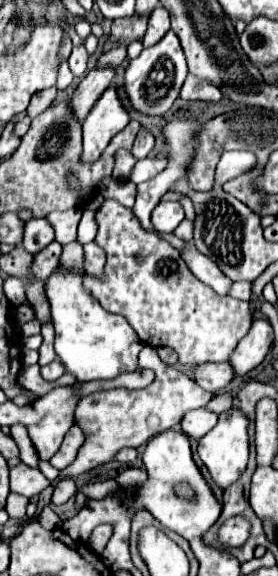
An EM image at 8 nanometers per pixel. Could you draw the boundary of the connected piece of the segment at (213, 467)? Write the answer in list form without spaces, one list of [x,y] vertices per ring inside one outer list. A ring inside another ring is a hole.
[[[232,407],[228,413],[220,413],[216,427],[200,439],[198,455],[200,455],[202,463],[206,465],[212,481],[222,491],[228,489],[232,483],[236,483],[248,463],[248,419],[246,419],[246,415],[236,411],[236,407]]]

